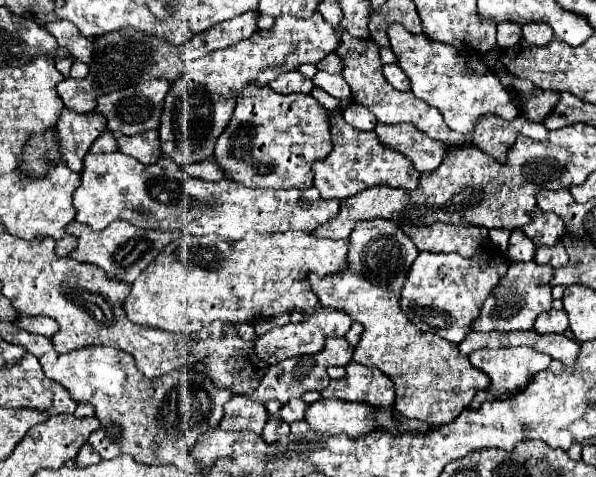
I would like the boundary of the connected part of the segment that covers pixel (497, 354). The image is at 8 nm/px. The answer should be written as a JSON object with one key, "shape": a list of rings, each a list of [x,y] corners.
{"shape":[[[503,347],[503,349],[477,349],[475,353],[469,355],[469,361],[473,367],[485,371],[491,377],[489,391],[495,393],[499,399],[505,399],[509,397],[509,393],[517,393],[519,389],[523,389],[533,373],[547,369],[551,357],[527,347]]]}

